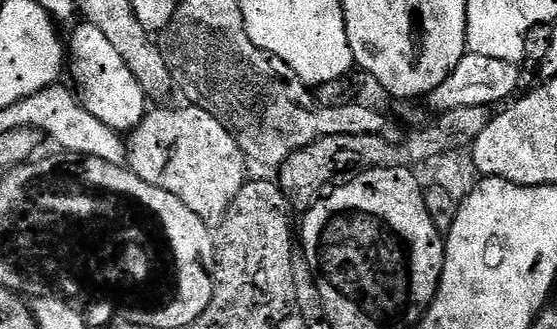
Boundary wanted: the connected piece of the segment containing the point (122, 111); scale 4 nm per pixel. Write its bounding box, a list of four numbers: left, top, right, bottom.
[68,23,147,135]

